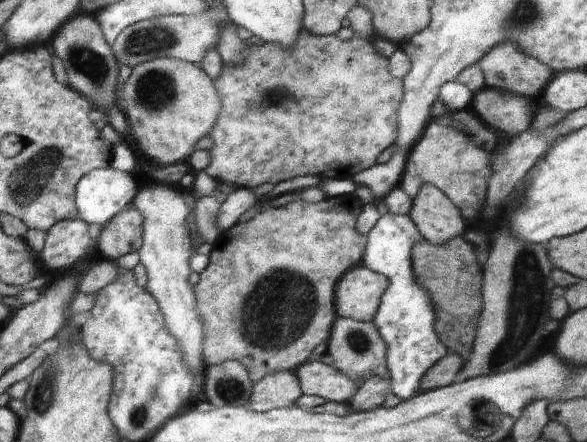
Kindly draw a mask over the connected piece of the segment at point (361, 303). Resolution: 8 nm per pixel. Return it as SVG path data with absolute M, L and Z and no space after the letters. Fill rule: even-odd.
M360 265L348 271L338 285L336 307L341 318L373 322L387 291L388 276Z

